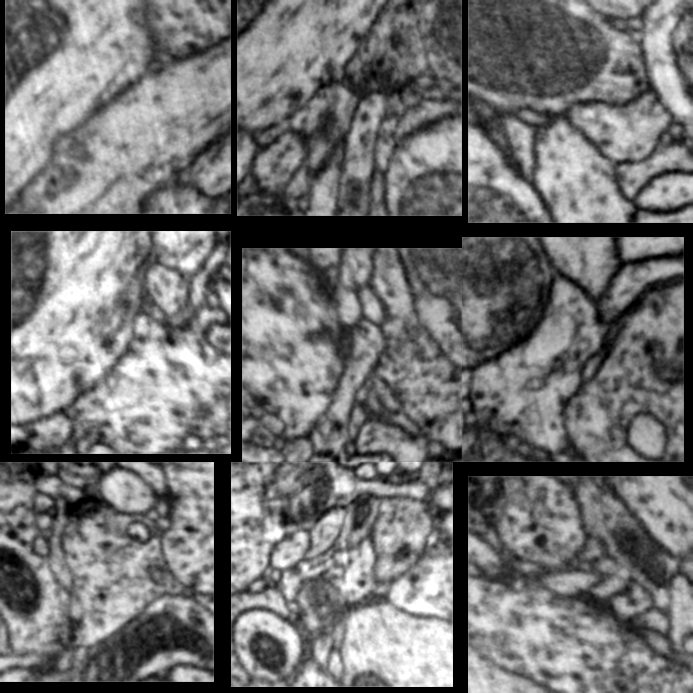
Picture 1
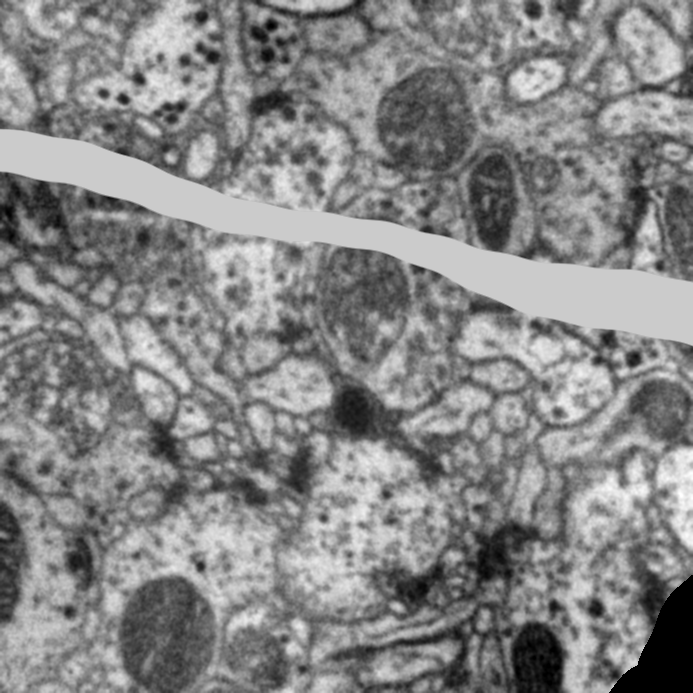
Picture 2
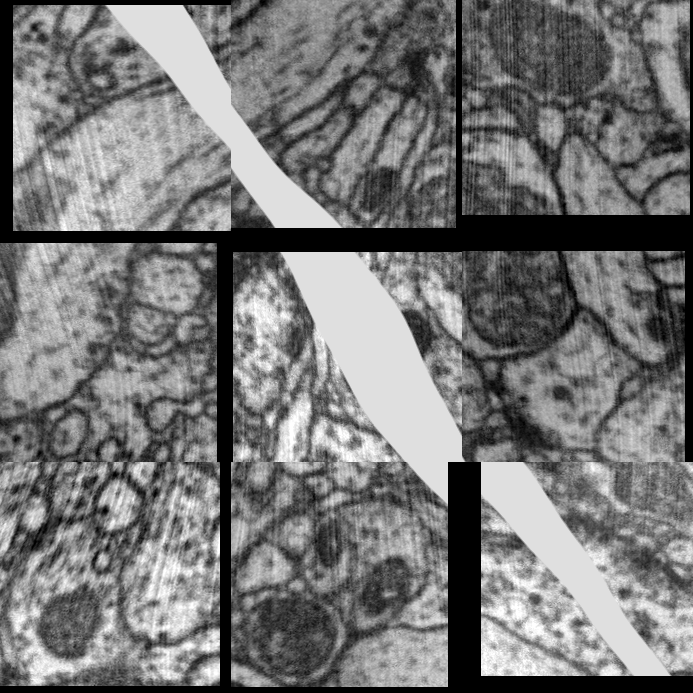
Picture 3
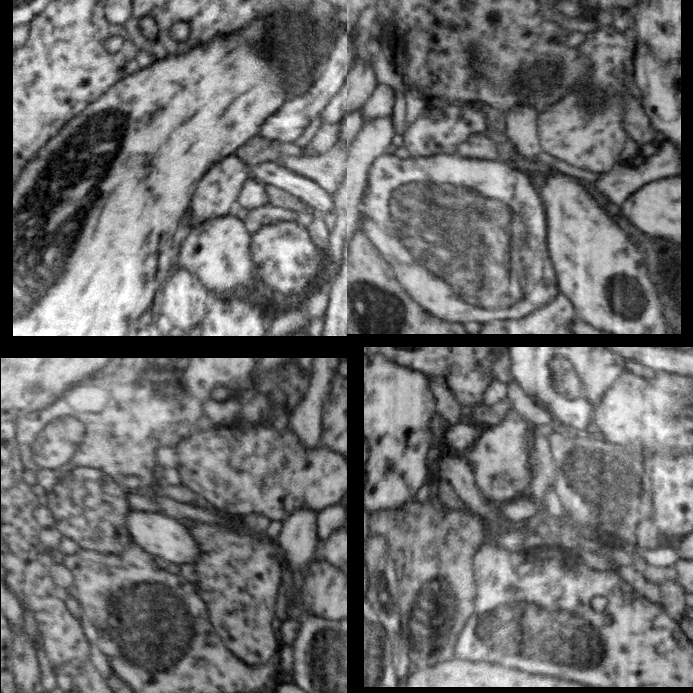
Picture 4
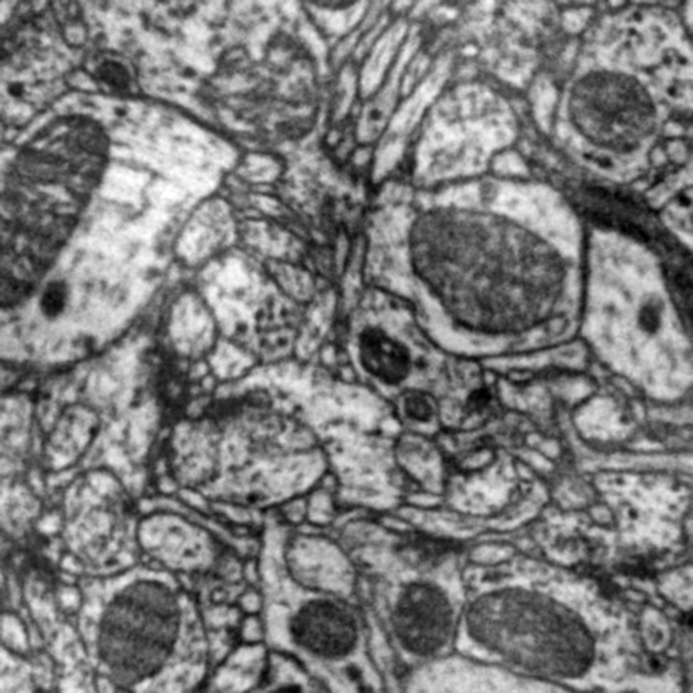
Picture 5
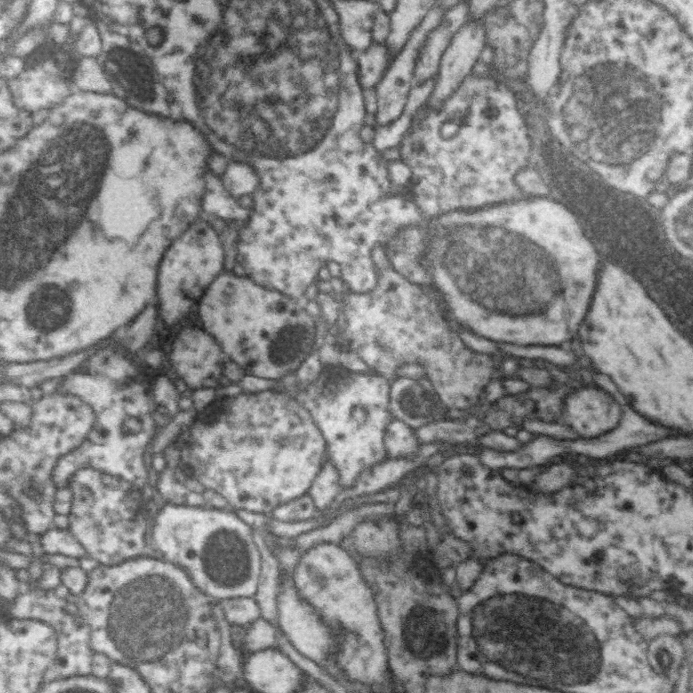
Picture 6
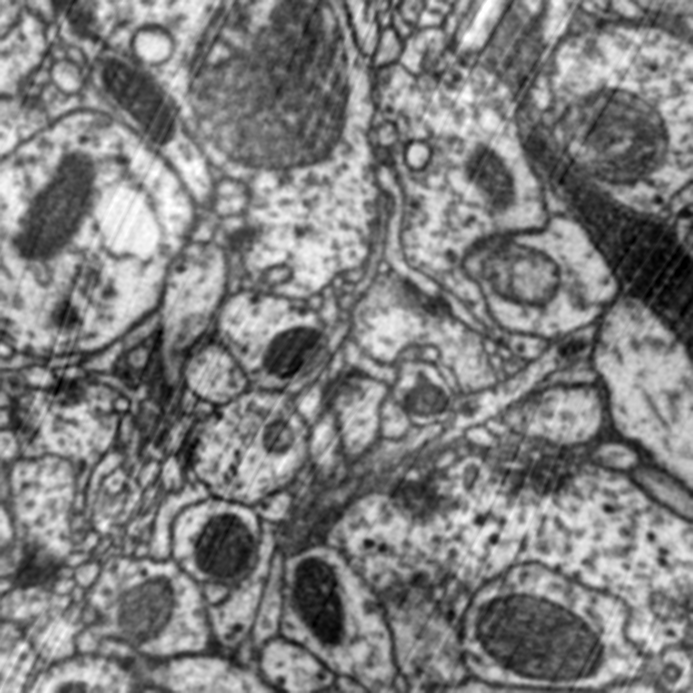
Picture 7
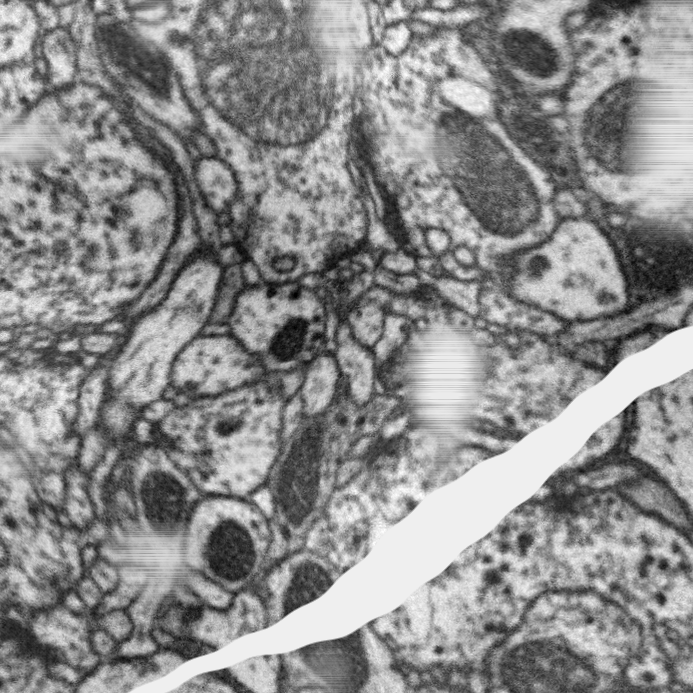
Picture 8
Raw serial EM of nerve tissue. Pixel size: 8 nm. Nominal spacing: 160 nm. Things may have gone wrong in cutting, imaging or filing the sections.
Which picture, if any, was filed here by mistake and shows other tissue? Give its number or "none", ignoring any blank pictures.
2

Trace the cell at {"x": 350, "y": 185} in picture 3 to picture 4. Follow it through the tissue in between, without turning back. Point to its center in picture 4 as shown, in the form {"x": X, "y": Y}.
{"x": 350, "y": 92}

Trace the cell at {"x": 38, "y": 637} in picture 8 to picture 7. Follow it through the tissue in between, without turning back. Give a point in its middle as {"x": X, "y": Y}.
{"x": 55, "y": 624}

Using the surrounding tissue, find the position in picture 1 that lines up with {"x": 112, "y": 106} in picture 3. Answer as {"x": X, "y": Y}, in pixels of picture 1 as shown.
{"x": 159, "y": 68}

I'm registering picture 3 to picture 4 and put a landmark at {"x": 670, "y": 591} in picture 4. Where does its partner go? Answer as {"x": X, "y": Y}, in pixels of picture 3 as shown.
{"x": 688, "y": 570}

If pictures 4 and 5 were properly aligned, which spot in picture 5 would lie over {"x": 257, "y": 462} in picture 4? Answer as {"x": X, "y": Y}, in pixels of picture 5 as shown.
{"x": 238, "y": 443}

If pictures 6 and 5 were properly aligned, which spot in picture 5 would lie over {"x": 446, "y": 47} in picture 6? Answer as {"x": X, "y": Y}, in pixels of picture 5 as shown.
{"x": 442, "y": 31}

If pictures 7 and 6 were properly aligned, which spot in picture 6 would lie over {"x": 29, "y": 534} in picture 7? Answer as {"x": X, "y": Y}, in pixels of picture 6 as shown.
{"x": 16, "y": 544}

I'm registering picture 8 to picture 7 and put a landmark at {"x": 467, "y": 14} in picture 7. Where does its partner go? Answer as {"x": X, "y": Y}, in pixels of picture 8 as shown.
{"x": 439, "y": 0}

